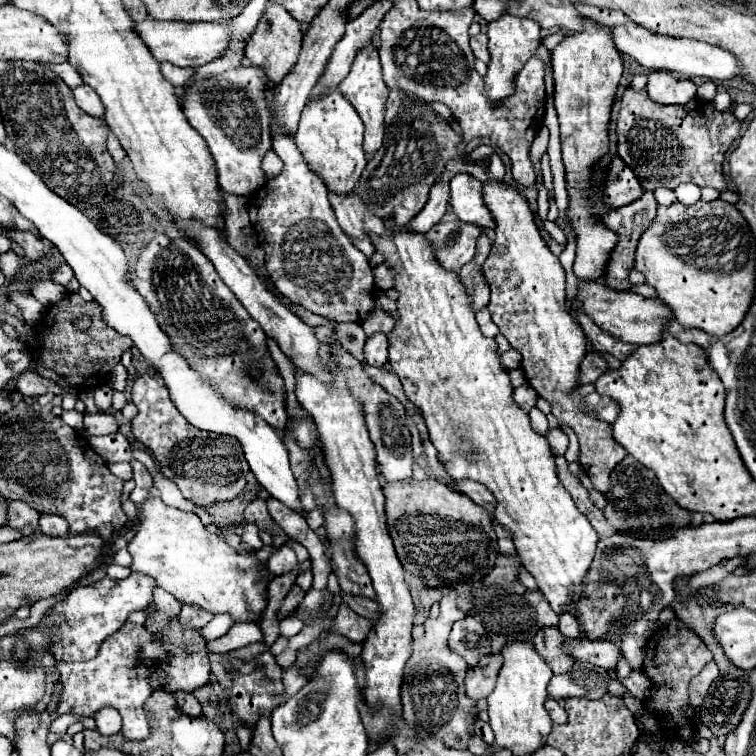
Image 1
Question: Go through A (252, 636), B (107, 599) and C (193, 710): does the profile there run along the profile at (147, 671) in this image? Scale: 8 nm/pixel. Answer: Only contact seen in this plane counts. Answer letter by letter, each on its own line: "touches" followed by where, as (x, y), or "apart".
A: touches (206, 649)
B: touches (98, 649)
C: touches (184, 693)

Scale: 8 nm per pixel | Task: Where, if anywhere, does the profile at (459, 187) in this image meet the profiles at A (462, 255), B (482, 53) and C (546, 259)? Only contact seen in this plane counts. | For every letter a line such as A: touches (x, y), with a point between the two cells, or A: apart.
A: touches (470, 222)
B: apart
C: touches (485, 206)

